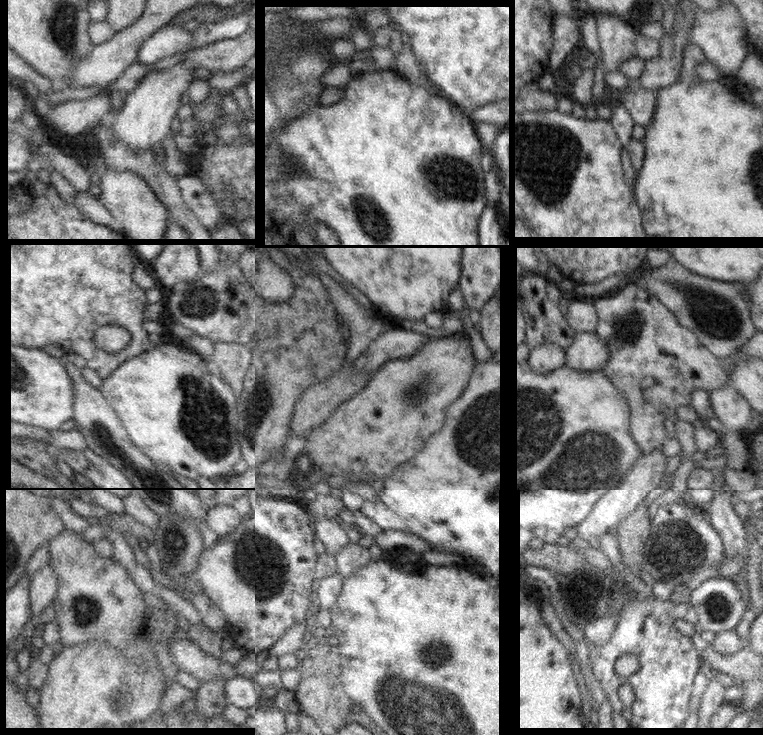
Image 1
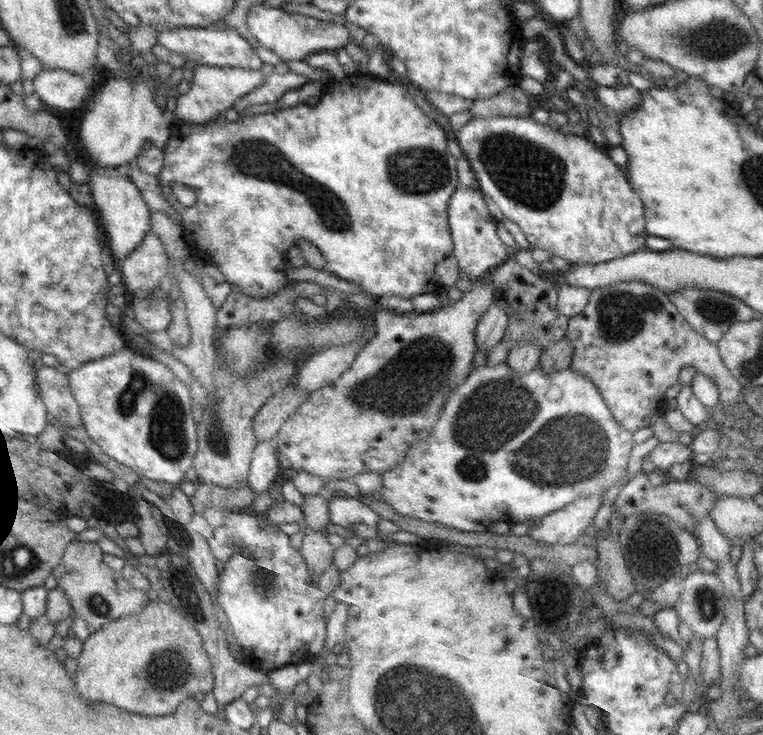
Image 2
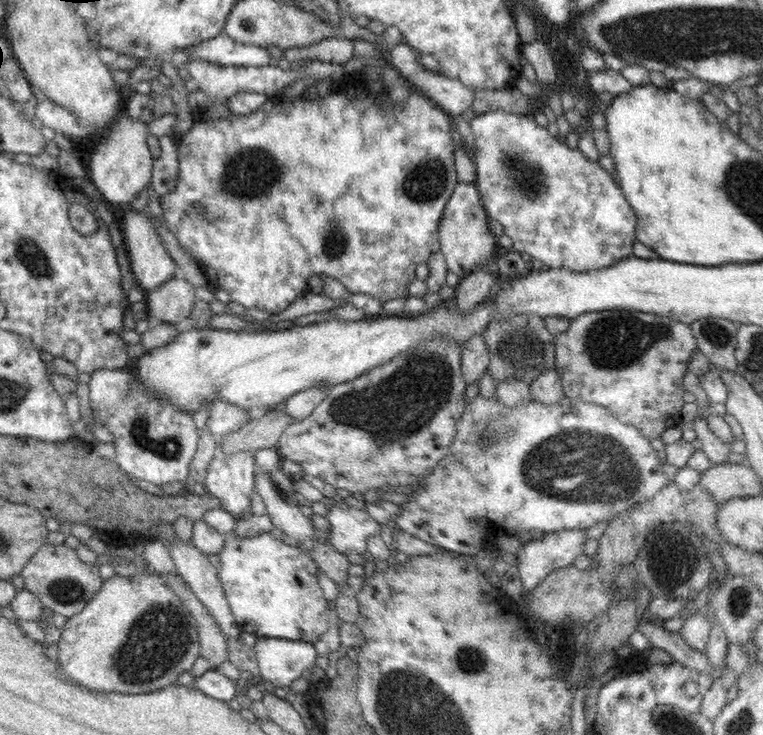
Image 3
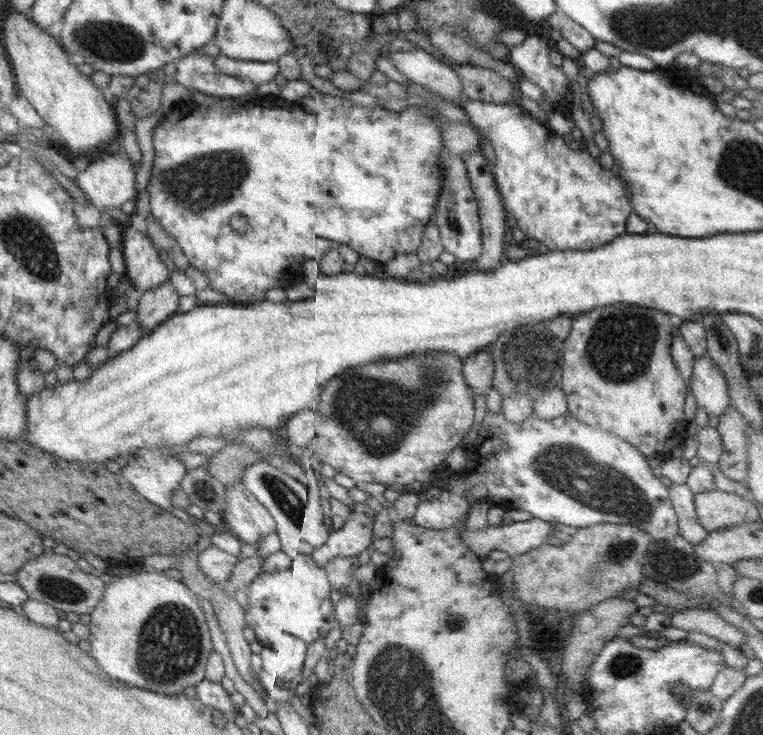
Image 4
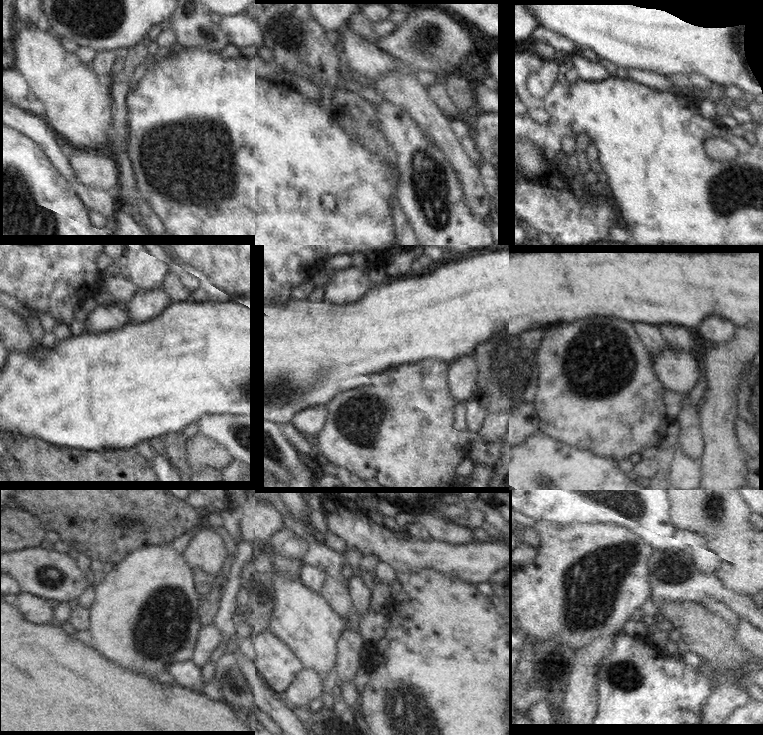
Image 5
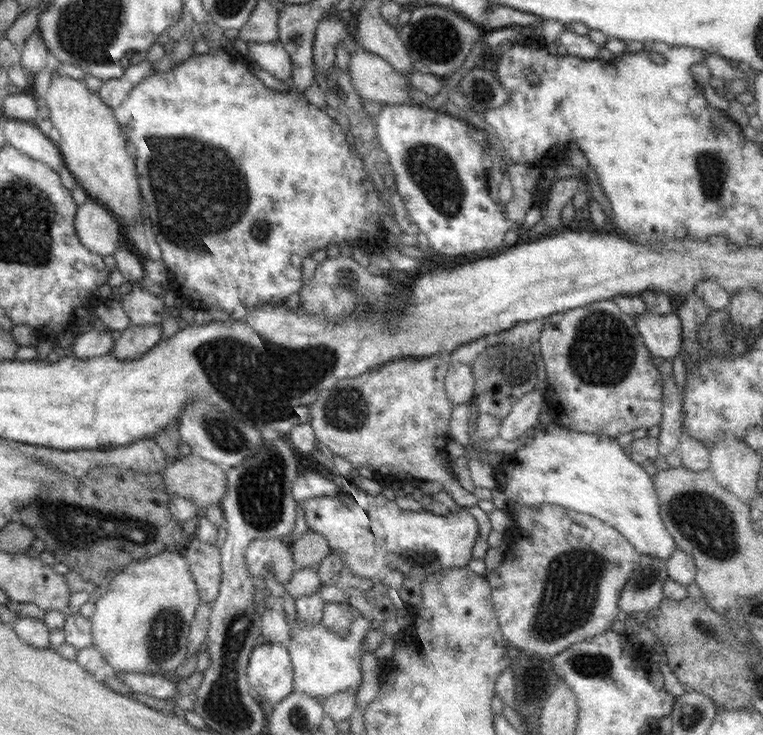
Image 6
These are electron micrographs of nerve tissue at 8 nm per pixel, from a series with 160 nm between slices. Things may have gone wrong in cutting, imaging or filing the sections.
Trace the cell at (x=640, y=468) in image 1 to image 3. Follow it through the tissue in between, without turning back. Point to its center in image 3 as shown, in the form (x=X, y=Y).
(x=536, y=558)

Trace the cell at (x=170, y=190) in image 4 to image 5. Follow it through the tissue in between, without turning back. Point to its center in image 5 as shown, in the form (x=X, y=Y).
(x=234, y=160)

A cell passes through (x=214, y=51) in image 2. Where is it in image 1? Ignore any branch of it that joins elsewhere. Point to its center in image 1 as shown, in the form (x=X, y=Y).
(x=169, y=41)

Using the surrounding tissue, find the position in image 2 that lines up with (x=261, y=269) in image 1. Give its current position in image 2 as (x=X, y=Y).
(x=249, y=265)

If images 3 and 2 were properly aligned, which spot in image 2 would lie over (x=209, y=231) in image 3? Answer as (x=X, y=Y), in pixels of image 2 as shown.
(x=185, y=210)

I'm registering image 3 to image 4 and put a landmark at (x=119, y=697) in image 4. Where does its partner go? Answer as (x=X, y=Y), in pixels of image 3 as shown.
(x=98, y=696)

